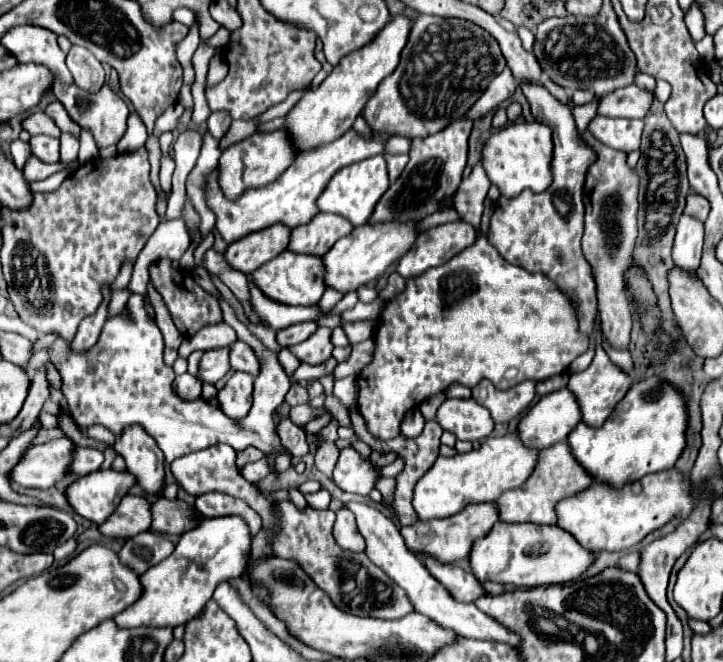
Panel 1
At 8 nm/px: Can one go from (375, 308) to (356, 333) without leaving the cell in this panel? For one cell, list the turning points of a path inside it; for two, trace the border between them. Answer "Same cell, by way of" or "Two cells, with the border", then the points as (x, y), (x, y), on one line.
Two cells, with the border (342, 326), (346, 323), (353, 323), (354, 321), (363, 321), (366, 319), (377, 320)

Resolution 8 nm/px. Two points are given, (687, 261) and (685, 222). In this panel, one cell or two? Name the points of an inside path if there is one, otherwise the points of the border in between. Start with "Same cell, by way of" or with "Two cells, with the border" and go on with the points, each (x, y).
Same cell, by way of (690, 239)

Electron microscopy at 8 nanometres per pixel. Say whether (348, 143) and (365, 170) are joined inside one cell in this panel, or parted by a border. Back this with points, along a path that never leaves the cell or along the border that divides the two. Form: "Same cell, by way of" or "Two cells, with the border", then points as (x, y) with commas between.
Two cells, with the border (320, 212), (317, 204), (318, 197), (328, 186), (330, 179), (340, 169), (364, 159), (375, 157), (376, 155), (384, 156)

